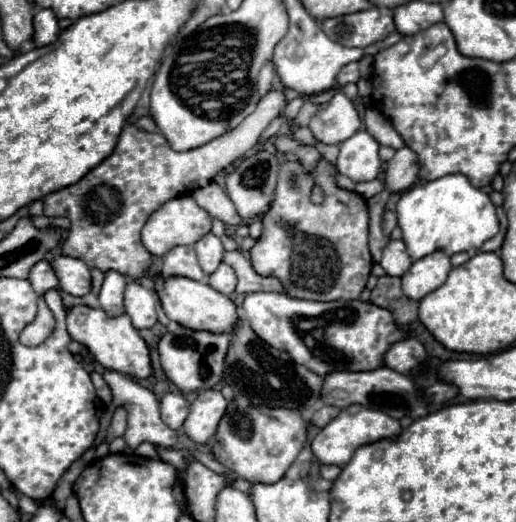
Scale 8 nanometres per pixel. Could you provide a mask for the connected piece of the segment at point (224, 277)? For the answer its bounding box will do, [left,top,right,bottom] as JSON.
[208,263,236,295]

